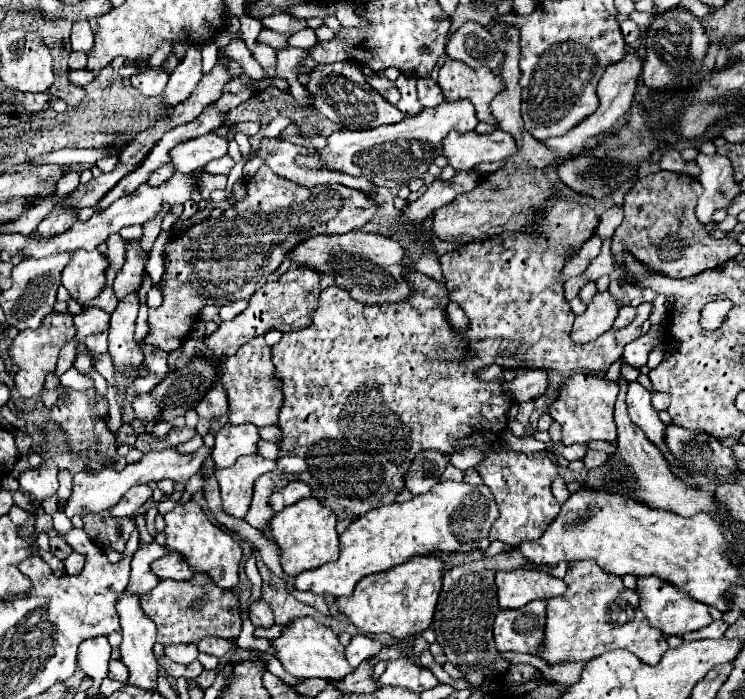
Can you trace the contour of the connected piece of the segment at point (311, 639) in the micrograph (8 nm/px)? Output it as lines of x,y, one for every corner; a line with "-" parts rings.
309,616
285,624
281,636
271,640
271,646
275,648
277,660
295,678
345,678
349,672
353,672
345,660
345,648
341,646
337,634
333,634
333,630
323,624
317,624

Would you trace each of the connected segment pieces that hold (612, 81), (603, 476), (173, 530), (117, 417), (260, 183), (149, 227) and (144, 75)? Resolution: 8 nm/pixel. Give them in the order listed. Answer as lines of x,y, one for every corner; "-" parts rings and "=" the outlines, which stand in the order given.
627,52
627,56
617,62
617,64
609,64
611,68
605,70
603,78
599,80
597,84
597,96
599,96
599,108
595,114
587,116
581,124
577,124
571,132
567,132
565,136
559,136
559,138
549,138
545,140
545,146
555,152
559,152
561,156
569,156
571,152
581,152
585,148
589,148
589,144
593,144
595,138
603,136
605,132
609,132
631,108
633,104
633,94
635,94
635,88
637,88
637,80
639,80
639,74
641,74
641,68
643,68
643,56
639,52
=
619,382
619,396
615,402
615,424
617,424
617,452
609,456
609,460
601,468
589,470
583,488
587,490
605,490
609,494
619,494
625,498
633,498
637,502
643,502
657,510
669,510
673,514
679,514
683,518
693,518
699,512
709,514
711,518
717,518
721,512
721,504
713,496
711,490
699,490
693,486
687,486
681,482
675,474
671,474
667,460
659,452
657,446
653,446
643,432
629,420
627,406
625,406
625,394
627,394
627,382
=
195,500
177,502
175,508
165,514
165,534
167,534
167,546
183,554
195,572
207,572
213,578
213,582
221,588
237,586
241,546
227,532
219,530
215,524
209,522
207,514
199,508
=
113,386
107,387
106,399
109,403
109,420
107,426
113,434
116,434
119,428
123,425
121,418
120,407
116,401
116,388
=
265,164
247,182
247,192
245,200
227,208
219,218
197,222
179,240
167,244
163,304
149,310
147,344
159,346
161,350
179,348
203,306
223,306
227,302
251,298
297,242
315,234
359,230
379,210
373,198
361,190
341,184
305,188
277,176
=
165,206
163,212
159,212
153,220
149,220
149,222
143,224
143,236
141,236
141,246
143,246
143,250
151,250
155,238
157,238
159,232
161,232
161,220
163,220
163,216
165,216
167,210
169,210
169,206
=
145,66
141,72
131,76
131,84
145,96
157,96
165,90
169,74
165,66

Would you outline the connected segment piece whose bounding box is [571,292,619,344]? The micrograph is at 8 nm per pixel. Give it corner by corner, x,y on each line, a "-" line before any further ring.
601,292
593,298
593,302
587,306
585,314
575,318
571,340
575,344
587,344
597,340
603,332
607,332
613,326
613,320
617,316
619,308
613,302
613,296
609,292

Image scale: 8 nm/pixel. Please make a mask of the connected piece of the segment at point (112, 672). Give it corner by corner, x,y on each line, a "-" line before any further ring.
111,660
109,662
109,678
119,680
119,682
127,682
127,668
121,660

